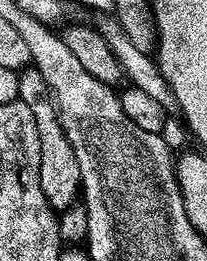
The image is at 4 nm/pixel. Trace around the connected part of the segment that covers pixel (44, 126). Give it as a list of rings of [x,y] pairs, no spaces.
[[[29,65],[19,72],[18,93],[21,103],[34,113],[34,125],[38,125],[38,141],[40,142],[40,184],[46,193],[46,199],[52,210],[63,213],[72,202],[77,202],[81,190],[80,170],[74,157],[74,149],[66,137],[60,124],[60,116],[56,113],[56,104],[52,92],[48,90],[42,73],[38,73],[35,65]]]

